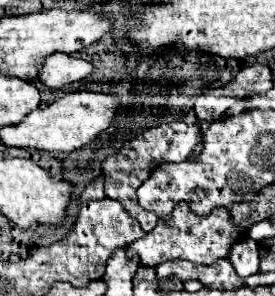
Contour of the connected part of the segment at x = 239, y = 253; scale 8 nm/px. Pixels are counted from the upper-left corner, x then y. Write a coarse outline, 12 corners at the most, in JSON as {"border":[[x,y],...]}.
{"border":[[245,238],[227,258],[241,280],[259,270],[257,242]]}

